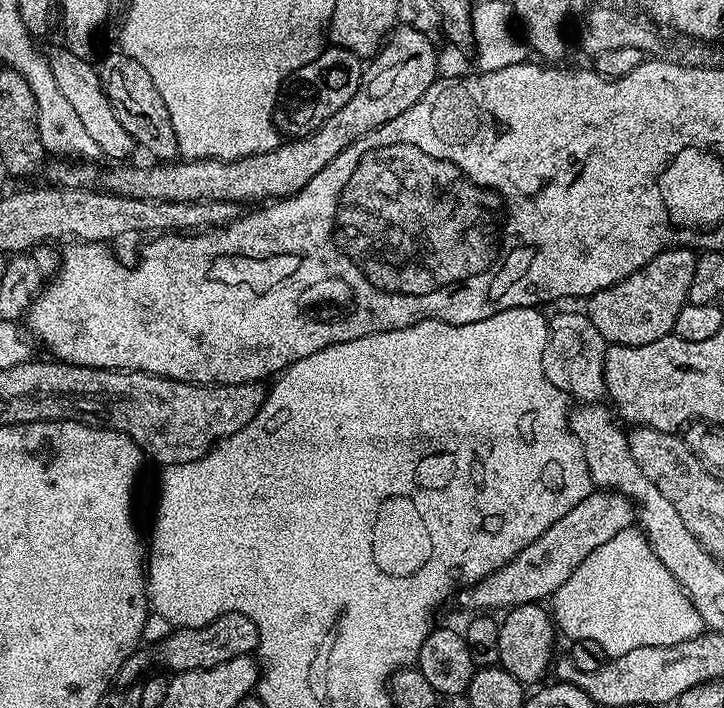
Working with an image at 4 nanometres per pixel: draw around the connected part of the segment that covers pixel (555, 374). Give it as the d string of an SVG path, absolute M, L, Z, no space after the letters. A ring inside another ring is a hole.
M560 312L556 317L547 321L548 335L544 342L544 353L542 354L542 370L546 378L558 390L562 390L573 401L584 404L595 404L605 399L604 391L604 350L606 342L598 330L594 330L594 322L583 312Z

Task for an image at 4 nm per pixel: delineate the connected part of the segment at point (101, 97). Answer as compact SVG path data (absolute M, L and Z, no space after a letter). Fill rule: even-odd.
M63 46L47 49L46 55L54 79L62 89L62 95L70 101L72 108L78 113L79 120L90 133L90 138L98 146L100 153L105 157L108 155L112 160L124 160L132 151L137 151L136 139L126 134L126 126L118 122L118 114L114 114L114 106L110 106L110 98L106 98L99 71L89 61L78 58L78 54Z

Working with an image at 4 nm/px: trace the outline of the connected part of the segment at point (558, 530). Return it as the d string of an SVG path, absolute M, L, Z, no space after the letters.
M593 490L574 510L562 514L554 526L550 526L530 546L526 546L510 562L494 570L476 584L469 584L459 593L460 604L472 610L507 610L519 604L535 604L547 601L572 574L579 564L603 543L620 531L633 527L638 512L628 497L620 492Z

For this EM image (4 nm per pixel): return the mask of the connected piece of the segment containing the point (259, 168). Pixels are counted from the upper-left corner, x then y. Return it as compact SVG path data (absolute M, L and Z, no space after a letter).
M403 26L397 27L394 34L389 35L385 45L380 49L378 58L371 61L370 66L364 69L364 79L358 86L358 90L350 98L350 102L346 102L346 106L342 106L342 110L338 110L338 114L334 114L330 118L326 118L326 122L319 128L317 132L311 132L306 138L296 138L291 142L285 143L283 146L270 150L266 156L247 156L246 158L240 158L235 162L229 162L227 160L198 160L195 162L152 162L149 168L128 168L125 172L112 172L108 176L107 187L114 190L117 196L134 196L137 198L155 198L159 201L169 200L170 202L198 202L199 200L230 200L233 202L245 202L244 200L260 200L256 202L264 202L269 198L283 198L285 196L292 196L295 192L300 191L301 188L305 188L308 185L308 180L314 178L314 174L318 170L322 170L325 164L332 161L332 157L342 154L344 148L350 147L356 140L361 140L366 134L370 134L374 130L378 130L381 124L390 122L398 114L402 114L406 110L410 110L410 106L414 106L414 102L418 102L422 98L422 94L426 94L429 84L433 84L438 78L438 72L436 72L436 48L430 42L429 37L422 36L418 30L413 28L405 28Z

